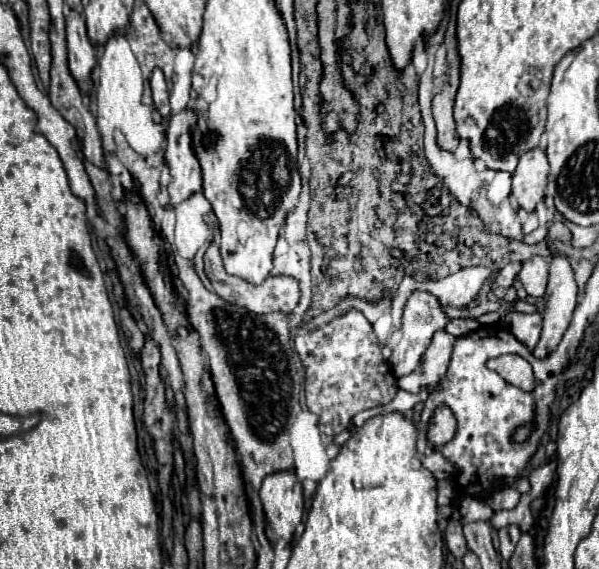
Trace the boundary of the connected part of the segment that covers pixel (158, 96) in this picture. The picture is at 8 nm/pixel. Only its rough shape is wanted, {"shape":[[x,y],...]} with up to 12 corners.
{"shape":[[161,69],[151,75],[155,109],[169,117],[169,87]]}

